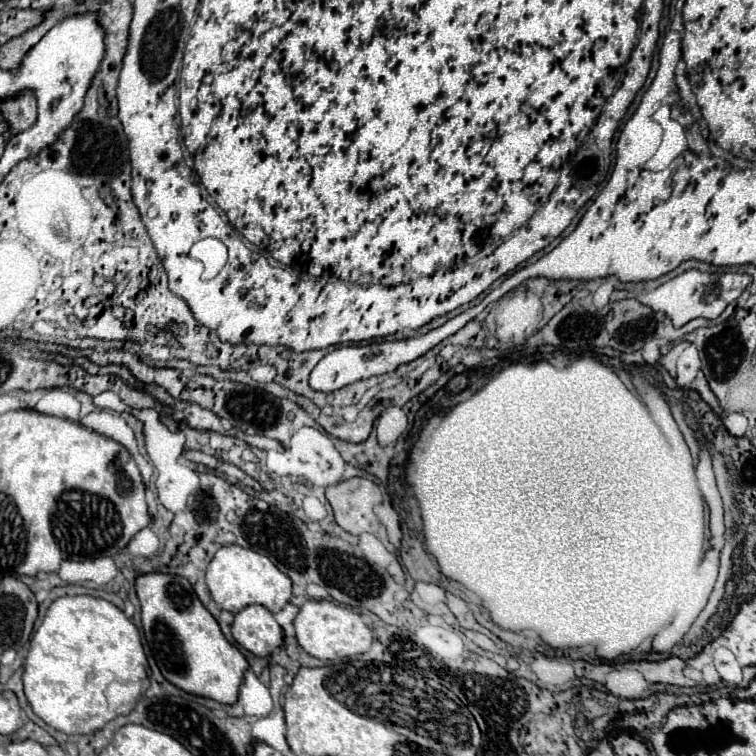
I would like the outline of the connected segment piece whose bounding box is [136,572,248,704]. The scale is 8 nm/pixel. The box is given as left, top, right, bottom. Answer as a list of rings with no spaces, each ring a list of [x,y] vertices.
[[[152,572],[136,578],[136,592],[142,606],[144,638],[162,676],[184,692],[220,704],[236,704],[248,662],[240,650],[224,638],[214,616],[210,616],[198,596],[194,596],[190,582],[182,576]]]

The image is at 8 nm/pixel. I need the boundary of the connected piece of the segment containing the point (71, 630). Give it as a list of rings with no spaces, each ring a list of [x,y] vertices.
[[[62,596],[52,602],[40,628],[30,640],[30,650],[24,662],[24,694],[34,714],[42,718],[48,726],[64,734],[92,734],[104,728],[106,722],[118,716],[118,712],[108,708],[104,690],[112,680],[118,682],[144,682],[146,674],[146,654],[142,648],[140,632],[114,604],[94,598],[94,596]]]

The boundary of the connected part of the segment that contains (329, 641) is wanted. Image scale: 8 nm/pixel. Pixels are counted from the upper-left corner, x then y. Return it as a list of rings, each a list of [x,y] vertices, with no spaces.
[[[308,600],[298,612],[294,620],[294,628],[296,628],[298,644],[310,656],[320,660],[338,660],[338,658],[364,654],[370,650],[372,644],[372,630],[362,622],[360,614],[328,600]]]

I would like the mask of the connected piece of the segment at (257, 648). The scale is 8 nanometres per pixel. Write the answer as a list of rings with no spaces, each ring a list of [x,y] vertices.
[[[258,604],[246,606],[234,616],[230,628],[232,628],[232,638],[254,656],[264,658],[274,648],[282,646],[284,638],[282,628],[274,620],[272,612],[268,612],[264,606]]]

